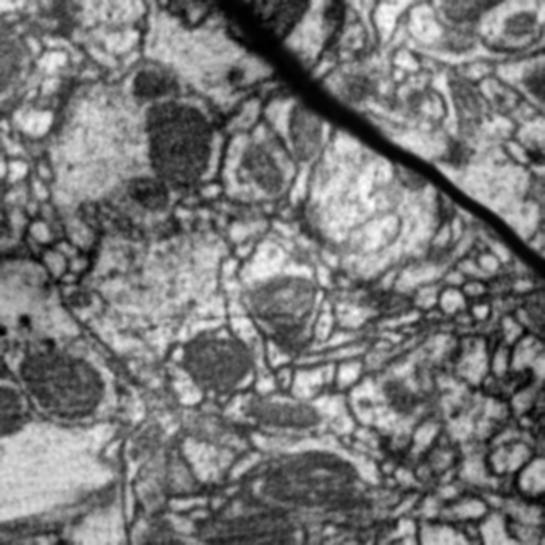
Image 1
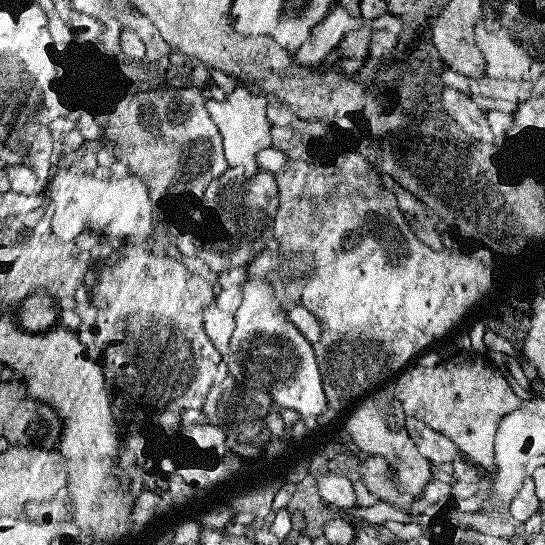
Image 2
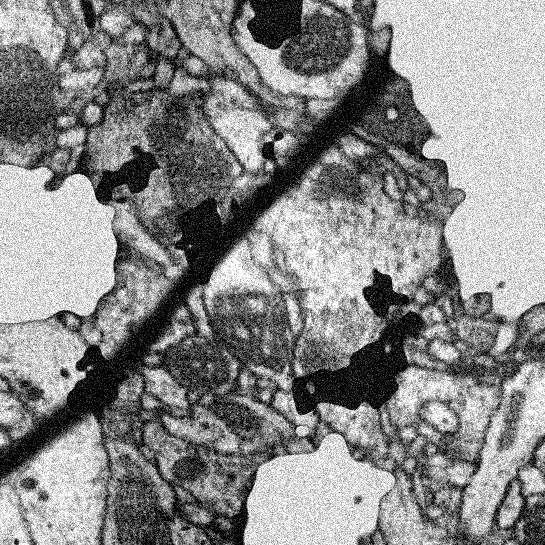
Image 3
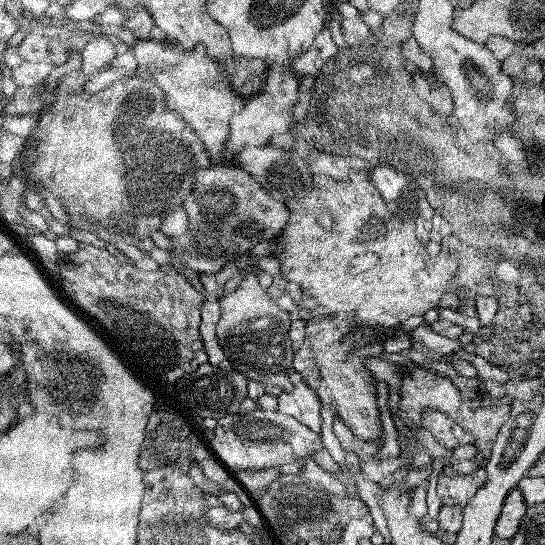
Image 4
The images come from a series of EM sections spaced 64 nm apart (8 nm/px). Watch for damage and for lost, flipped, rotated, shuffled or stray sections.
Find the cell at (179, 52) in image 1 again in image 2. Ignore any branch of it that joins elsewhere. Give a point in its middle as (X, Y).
(242, 120)

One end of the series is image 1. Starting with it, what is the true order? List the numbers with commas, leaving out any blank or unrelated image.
1, 4, 3, 2

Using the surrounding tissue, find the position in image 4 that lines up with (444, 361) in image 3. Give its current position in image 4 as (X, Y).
(457, 375)

